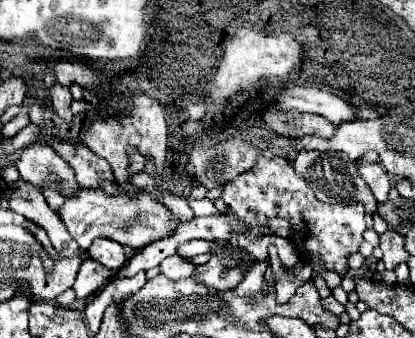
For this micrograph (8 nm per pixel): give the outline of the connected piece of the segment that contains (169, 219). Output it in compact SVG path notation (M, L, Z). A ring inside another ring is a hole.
M81 190L77 196L67 198L57 214L83 250L87 250L95 238L109 238L139 250L153 240L167 238L177 228L177 216L173 216L165 204L153 200L147 194L131 198L125 192L109 196L105 192L97 194L97 190Z

